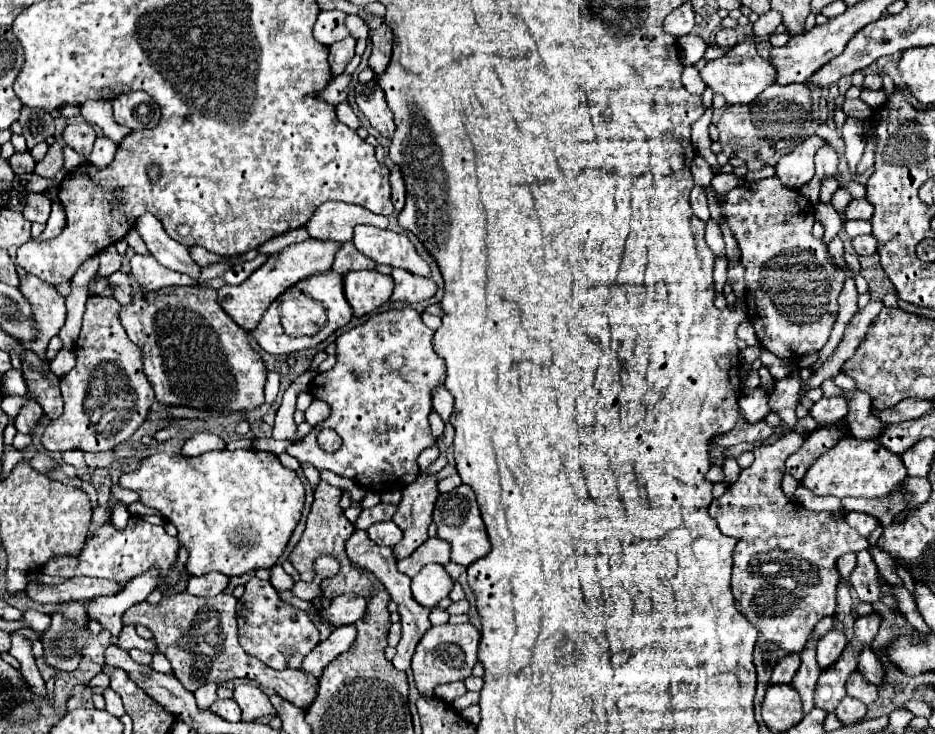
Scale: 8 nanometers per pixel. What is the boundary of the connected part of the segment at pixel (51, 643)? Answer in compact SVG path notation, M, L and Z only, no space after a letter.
M69 602L63 610L51 616L51 626L45 630L43 638L43 656L49 666L61 672L77 668L89 636L87 622L87 610L79 602Z

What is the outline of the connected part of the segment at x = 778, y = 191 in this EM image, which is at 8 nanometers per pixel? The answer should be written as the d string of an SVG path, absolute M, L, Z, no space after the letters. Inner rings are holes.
M771 176L759 182L741 182L725 196L723 208L747 270L747 320L755 328L759 344L789 362L819 352L835 324L837 296L847 272L831 262L827 244L813 236L813 206Z

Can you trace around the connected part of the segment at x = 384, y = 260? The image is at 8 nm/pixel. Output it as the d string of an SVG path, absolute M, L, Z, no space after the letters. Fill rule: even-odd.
M355 226L353 242L359 252L373 258L377 264L389 264L419 276L429 276L431 272L429 264L419 256L405 234L381 230L375 226Z

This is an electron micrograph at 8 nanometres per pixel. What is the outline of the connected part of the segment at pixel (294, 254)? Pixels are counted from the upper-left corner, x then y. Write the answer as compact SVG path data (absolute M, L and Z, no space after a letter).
M305 240L299 244L291 244L287 248L283 248L281 252L273 254L271 260L267 264L263 264L259 270L255 270L245 282L237 284L237 286L229 286L225 284L223 288L217 290L217 302L219 306L231 316L231 320L235 324L239 324L243 330L253 330L263 312L269 308L269 304L283 294L291 284L295 284L301 278L307 278L315 272L327 272L333 264L333 256L335 256L335 248L339 248L339 242L333 240Z

